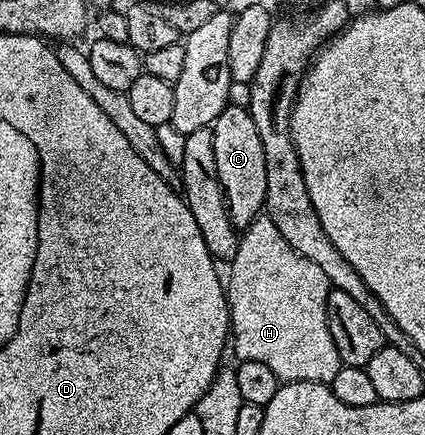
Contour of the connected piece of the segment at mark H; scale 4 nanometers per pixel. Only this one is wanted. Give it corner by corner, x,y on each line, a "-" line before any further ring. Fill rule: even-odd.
260,215
246,229
241,230
238,238
238,250
229,261
228,269
230,269
230,281
228,277
226,300
230,303
230,332
232,334
232,353
234,349
235,358
238,361
265,363
282,383
307,381
308,383
329,385
332,379
336,379
336,371
342,369
343,363
336,351
336,343
332,343
332,331
328,331
328,323
326,322
326,304
332,288
328,275
324,275
324,271
320,271
320,267
316,267
316,263
312,263
312,259
304,259
304,255
300,255
300,251
296,251
296,247
292,247
292,243
288,243
288,239
284,239
284,235
280,235
280,227
276,227
276,223
272,223
272,219
265,215

